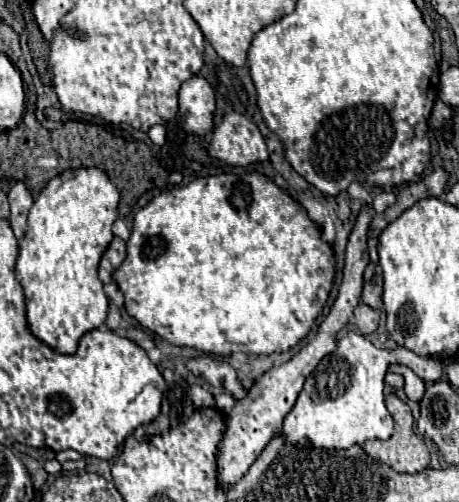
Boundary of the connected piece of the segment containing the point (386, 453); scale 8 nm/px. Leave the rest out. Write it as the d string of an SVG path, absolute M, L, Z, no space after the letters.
M388 393L388 397L386 397L386 407L388 407L388 411L392 413L394 423L396 423L392 437L386 439L386 441L380 441L380 439L366 441L366 443L362 445L362 449L364 449L370 457L374 457L374 459L378 459L378 461L382 461L382 463L388 463L390 467L394 467L394 469L400 471L400 473L418 473L418 471L422 471L422 469L428 467L428 463L430 463L430 449L426 447L424 437L420 437L420 435L414 431L414 419L412 419L410 407L408 407L402 399L398 399L396 393Z

